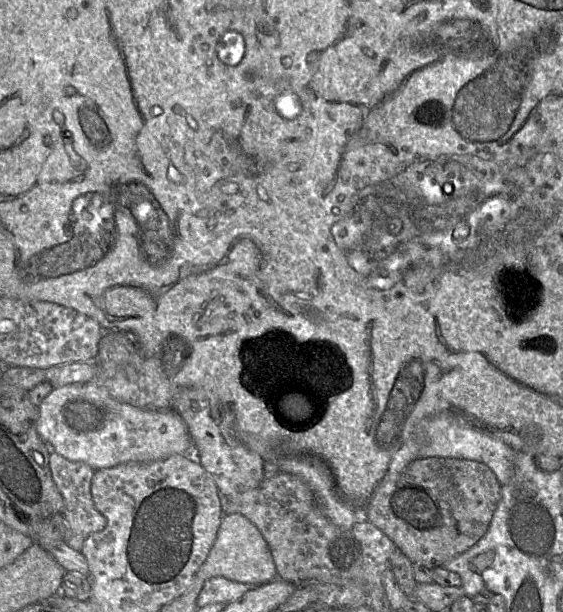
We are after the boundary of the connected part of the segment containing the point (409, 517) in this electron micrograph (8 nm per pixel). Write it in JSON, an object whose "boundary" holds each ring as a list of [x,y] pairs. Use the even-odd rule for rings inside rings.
{"boundary":[[[419,458],[377,490],[365,507],[366,516],[412,563],[435,569],[468,550],[487,533],[501,488],[495,474],[481,462]]]}

